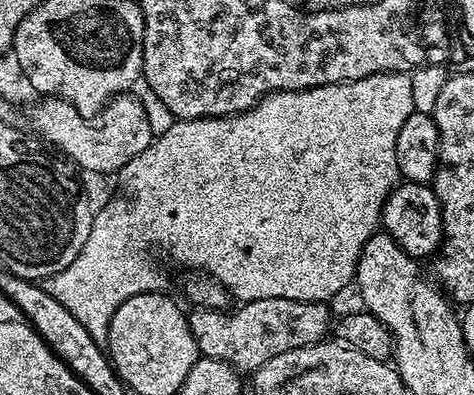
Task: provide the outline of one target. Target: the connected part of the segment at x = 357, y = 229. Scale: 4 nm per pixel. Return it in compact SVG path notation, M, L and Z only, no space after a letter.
M386 71L370 75L348 83L334 83L310 87L304 91L273 91L247 111L236 115L222 115L212 119L180 119L175 121L165 133L154 136L151 144L137 156L133 157L117 172L117 183L127 196L124 199L112 198L111 202L100 206L94 212L89 229L89 237L77 253L77 257L61 273L50 275L42 280L41 286L49 297L61 301L81 325L100 345L106 344L109 337L109 321L113 313L129 297L137 293L160 290L164 285L163 271L159 268L159 254L172 259L179 267L192 267L192 272L210 277L226 289L228 296L240 304L261 301L262 299L288 299L289 301L309 301L310 303L327 303L334 295L339 295L348 286L352 286L355 266L361 257L361 249L369 237L380 230L383 218L383 206L389 193L400 182L401 176L397 165L397 133L401 125L417 109L415 87L411 84L412 76L406 71Z

